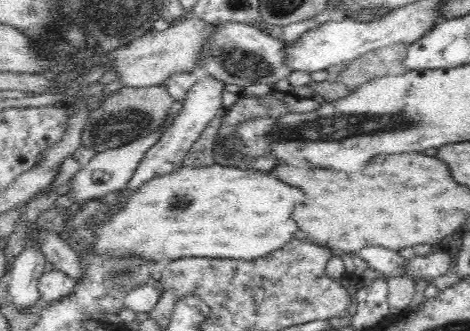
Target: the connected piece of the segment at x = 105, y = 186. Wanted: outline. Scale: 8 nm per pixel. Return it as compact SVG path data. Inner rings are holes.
M164 125L157 126L150 134L147 134L138 140L133 140L118 148L112 148L105 150L104 152L96 153L90 162L82 166L82 170L76 172L69 180L69 189L67 190L66 196L74 200L75 203L73 209L90 199L111 196L111 194L118 189L124 188L126 183L130 180L130 177L136 172L136 168L140 165L146 152L158 142L158 139L162 134L162 128L164 128Z

